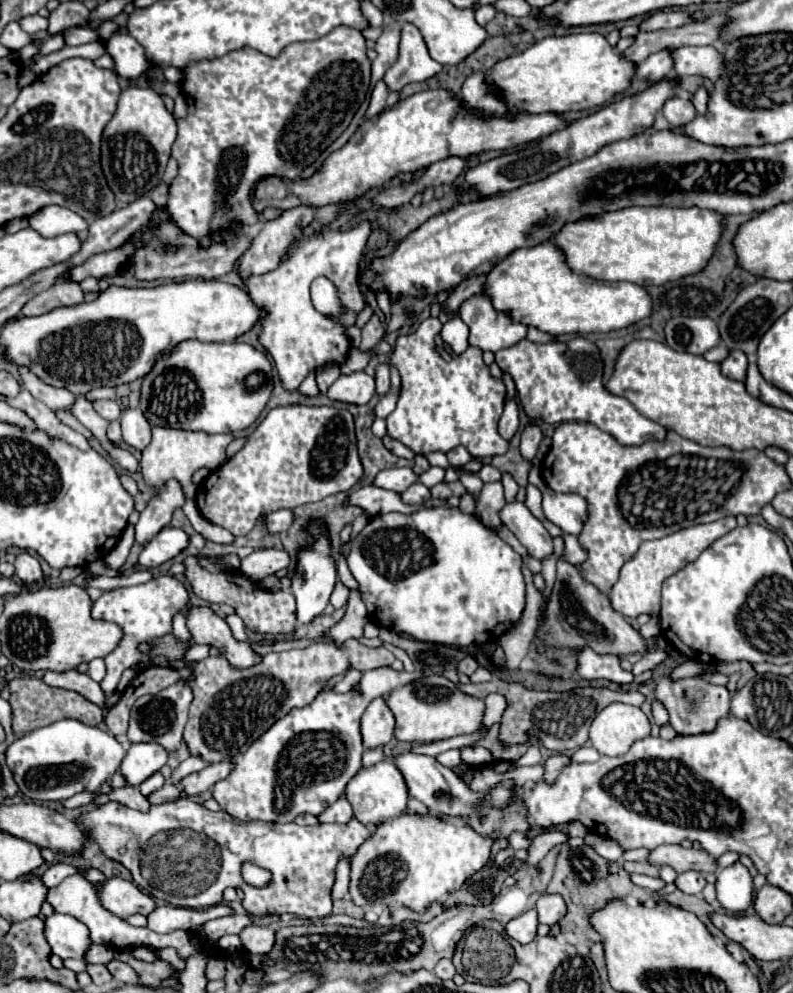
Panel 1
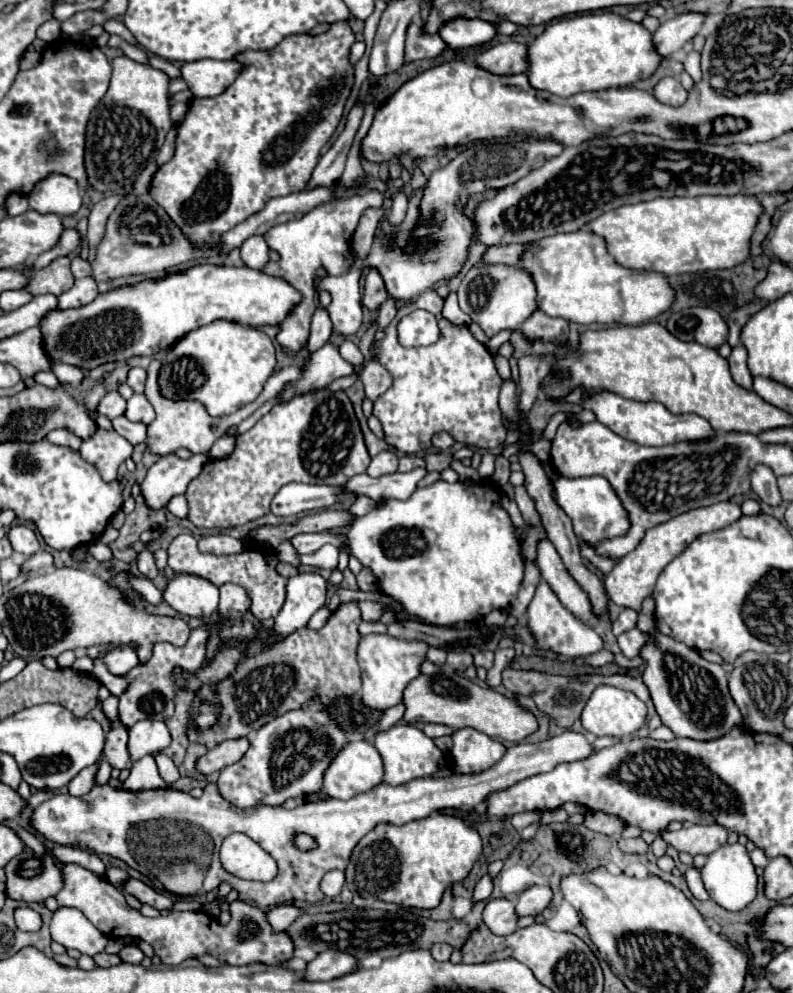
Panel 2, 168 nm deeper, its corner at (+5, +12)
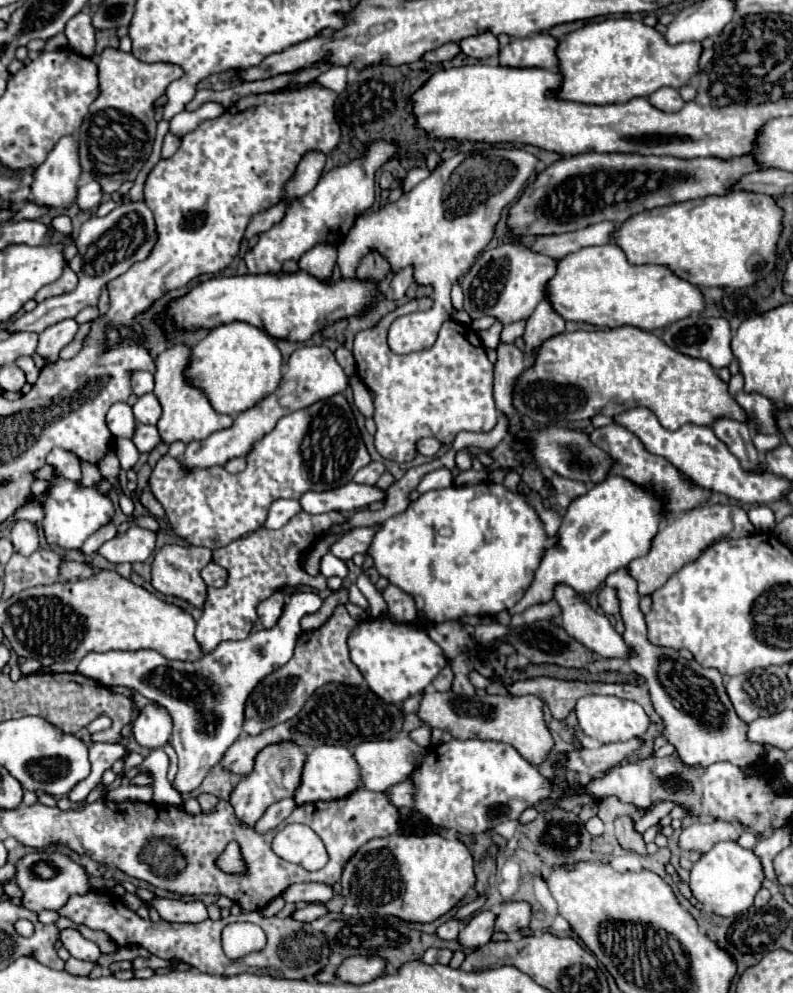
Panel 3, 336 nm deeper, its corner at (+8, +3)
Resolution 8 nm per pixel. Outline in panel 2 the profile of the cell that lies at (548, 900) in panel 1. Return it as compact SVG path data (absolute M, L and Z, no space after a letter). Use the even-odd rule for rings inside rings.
M534 885L520 893L520 897L516 901L516 915L518 917L524 917L524 915L536 917L538 913L542 913L548 907L550 899L552 899L552 891L548 885L540 885L540 887Z

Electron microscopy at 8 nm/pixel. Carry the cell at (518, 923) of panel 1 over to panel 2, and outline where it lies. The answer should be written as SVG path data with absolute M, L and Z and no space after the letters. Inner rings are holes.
M490 899L484 907L482 921L494 935L510 935L518 929L518 915L510 899Z

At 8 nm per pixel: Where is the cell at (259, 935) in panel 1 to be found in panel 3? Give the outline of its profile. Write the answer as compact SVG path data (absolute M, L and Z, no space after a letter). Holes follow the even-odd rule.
M307 904L303 910L295 910L291 914L291 918L299 920L299 922L311 922L323 914L327 914L327 908L323 904Z

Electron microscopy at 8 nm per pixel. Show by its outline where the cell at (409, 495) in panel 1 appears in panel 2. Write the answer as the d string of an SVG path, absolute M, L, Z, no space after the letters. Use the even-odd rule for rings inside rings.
M414 469L408 473L390 473L384 477L368 477L366 473L360 473L352 477L348 483L344 483L344 489L356 497L366 495L378 503L388 499L408 499L418 487L418 481L426 475L426 469Z

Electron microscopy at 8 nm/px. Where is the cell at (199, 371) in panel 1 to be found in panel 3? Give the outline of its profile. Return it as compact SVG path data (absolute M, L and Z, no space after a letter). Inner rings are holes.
M231 322L213 328L191 348L183 374L189 386L199 388L207 396L215 412L237 416L277 388L281 380L281 352L275 340L263 330L247 322Z

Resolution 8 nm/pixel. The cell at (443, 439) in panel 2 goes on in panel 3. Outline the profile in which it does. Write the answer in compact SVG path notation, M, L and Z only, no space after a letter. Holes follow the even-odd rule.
M423 438L417 442L417 452L423 456L437 456L441 450L441 442L437 438Z

